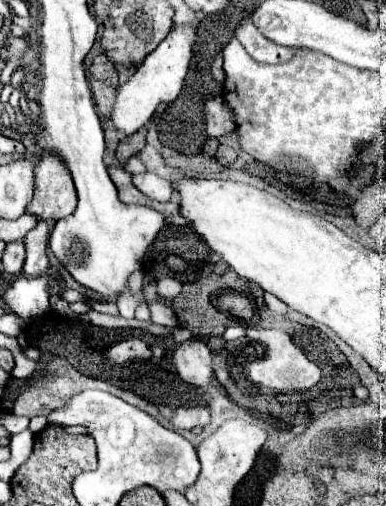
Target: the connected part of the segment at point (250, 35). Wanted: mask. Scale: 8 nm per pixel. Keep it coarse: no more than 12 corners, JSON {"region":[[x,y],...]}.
{"region":[[251,16],[235,30],[237,40],[257,62],[287,62],[293,48],[265,38]]}

